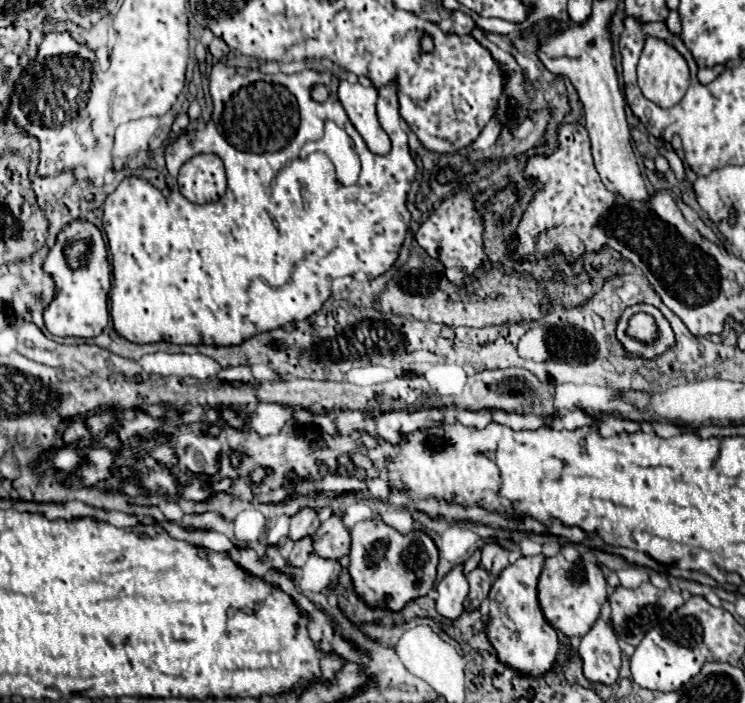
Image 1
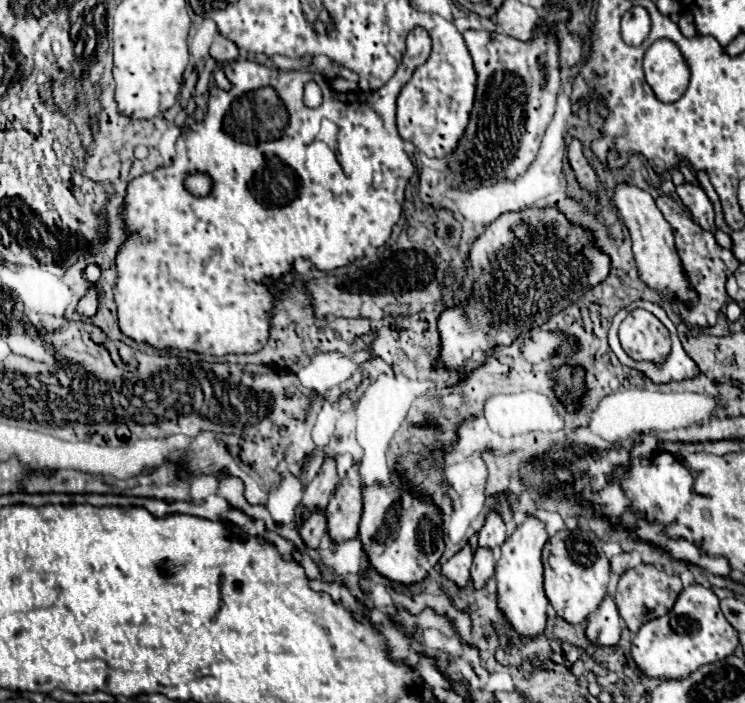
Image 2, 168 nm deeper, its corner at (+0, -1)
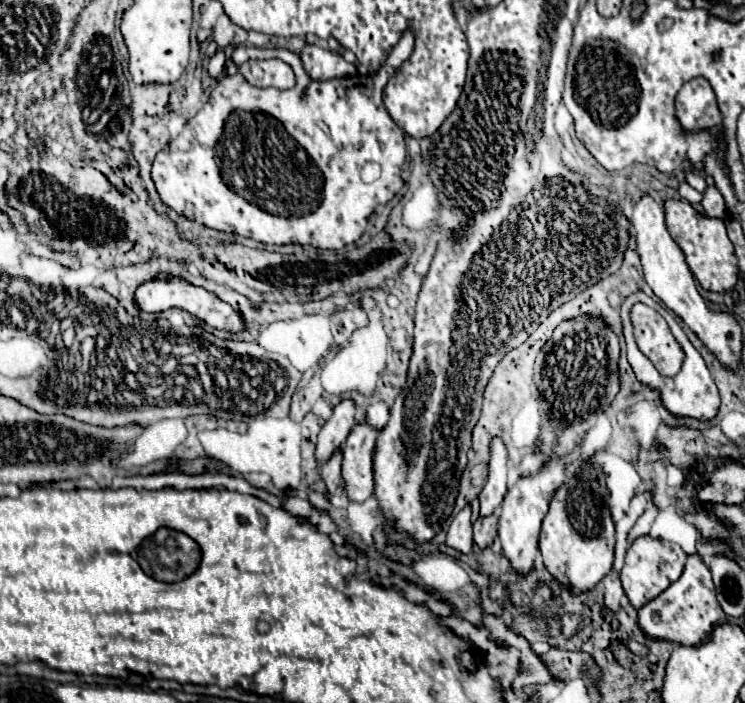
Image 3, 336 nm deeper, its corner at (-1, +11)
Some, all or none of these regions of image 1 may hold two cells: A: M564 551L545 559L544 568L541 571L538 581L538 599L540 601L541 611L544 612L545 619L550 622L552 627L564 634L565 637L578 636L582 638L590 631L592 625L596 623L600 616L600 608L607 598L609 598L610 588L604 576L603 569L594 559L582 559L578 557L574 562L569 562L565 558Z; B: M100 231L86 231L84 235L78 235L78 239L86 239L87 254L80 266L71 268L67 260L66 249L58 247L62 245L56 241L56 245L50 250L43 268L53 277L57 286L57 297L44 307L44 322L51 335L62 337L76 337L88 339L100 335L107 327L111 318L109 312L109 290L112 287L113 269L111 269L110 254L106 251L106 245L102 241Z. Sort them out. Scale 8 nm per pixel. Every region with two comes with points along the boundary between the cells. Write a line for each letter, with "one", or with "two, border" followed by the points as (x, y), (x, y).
A: one
B: one

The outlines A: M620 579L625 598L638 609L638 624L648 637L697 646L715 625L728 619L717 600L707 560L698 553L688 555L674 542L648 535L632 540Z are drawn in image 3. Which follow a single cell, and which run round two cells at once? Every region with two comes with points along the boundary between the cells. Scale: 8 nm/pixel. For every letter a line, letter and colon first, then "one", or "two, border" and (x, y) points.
A: two, border (687, 554), (680, 576), (638, 609)

